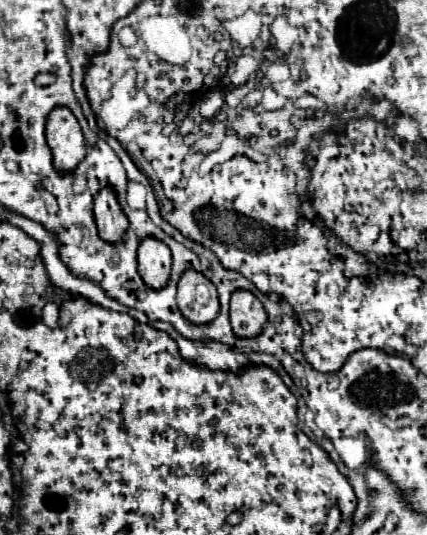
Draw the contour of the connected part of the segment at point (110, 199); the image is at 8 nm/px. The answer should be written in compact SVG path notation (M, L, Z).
M109 186L103 188L95 198L95 224L97 224L97 234L111 244L119 242L129 228L129 220L125 218L117 202L117 196Z

